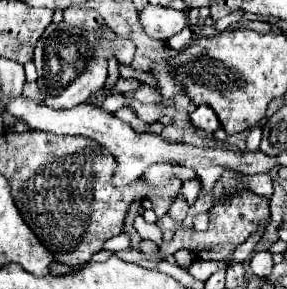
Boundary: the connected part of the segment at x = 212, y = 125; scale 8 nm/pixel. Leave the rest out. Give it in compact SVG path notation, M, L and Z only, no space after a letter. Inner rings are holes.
M197 105L197 109L191 113L191 121L195 127L199 127L207 133L215 133L217 129L221 129L219 117L215 115L215 111L209 105Z

